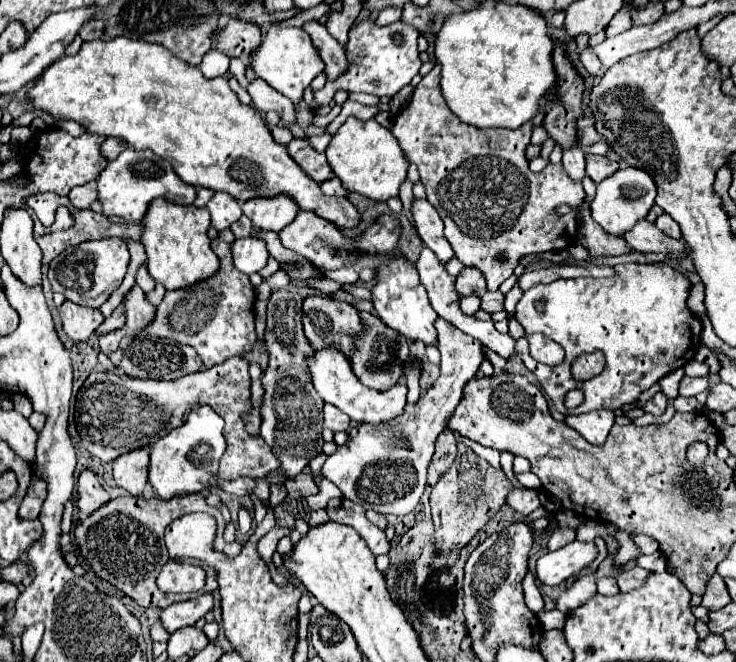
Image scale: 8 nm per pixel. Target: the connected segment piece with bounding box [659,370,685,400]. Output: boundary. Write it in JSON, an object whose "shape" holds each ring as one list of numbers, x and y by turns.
{"shape":[[675,370,673,374,665,376,665,378,659,382,659,386,661,386,661,392,663,392,665,396,669,396,669,400,673,400,673,398,677,396,677,388,679,388,679,382,681,382,683,374,685,374,683,370]]}

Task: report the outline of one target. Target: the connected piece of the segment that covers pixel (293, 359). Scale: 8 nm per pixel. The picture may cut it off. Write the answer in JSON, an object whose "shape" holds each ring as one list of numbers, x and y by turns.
{"shape":[[277,290,267,304,267,330,265,348,269,354,267,370,261,376,263,382,263,406,261,406,261,436,273,448,281,460,281,468,289,478,297,476,307,466,307,452,321,452,323,448,323,400,313,388,307,358,313,356,313,348,303,334,299,294]]}

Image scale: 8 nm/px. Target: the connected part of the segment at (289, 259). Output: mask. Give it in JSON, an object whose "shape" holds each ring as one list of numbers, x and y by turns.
{"shape":[[257,230,256,233,259,239,266,242,269,254,281,264,281,270,291,280,313,280,313,278,323,280,323,274,317,270,317,266,313,266,309,260,305,260,303,256,299,256,293,250,287,250,281,244,277,232]]}

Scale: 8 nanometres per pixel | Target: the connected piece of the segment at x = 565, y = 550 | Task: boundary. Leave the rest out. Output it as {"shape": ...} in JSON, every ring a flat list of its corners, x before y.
{"shape":[[573,540,567,546,547,552,537,560,537,578,543,584,557,586,571,576,577,576,597,558,597,546,593,542]]}

